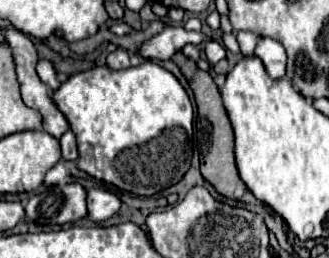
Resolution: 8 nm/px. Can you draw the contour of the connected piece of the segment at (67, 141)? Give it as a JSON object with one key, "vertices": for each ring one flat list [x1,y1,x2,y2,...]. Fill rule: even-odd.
{"vertices":[[67,131,61,139,61,153,65,161,77,161,79,153,77,153,77,143,75,143,75,135,71,131]]}

